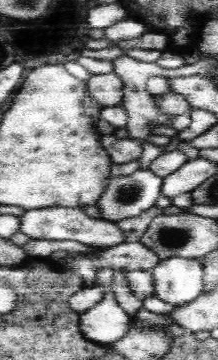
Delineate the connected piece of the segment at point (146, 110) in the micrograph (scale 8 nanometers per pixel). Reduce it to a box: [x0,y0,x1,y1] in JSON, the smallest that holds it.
[114,55,191,168]

